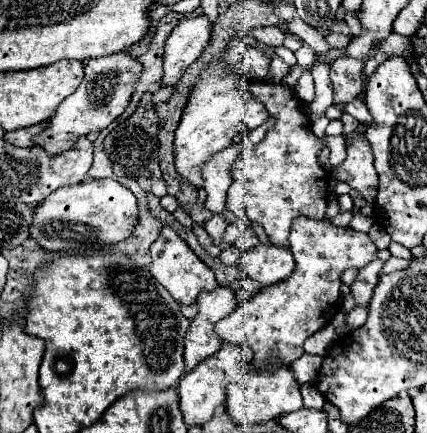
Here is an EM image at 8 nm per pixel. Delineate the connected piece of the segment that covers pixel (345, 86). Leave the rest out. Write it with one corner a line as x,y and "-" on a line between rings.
339,58
331,64
333,104
347,104
357,98
363,90
363,60

